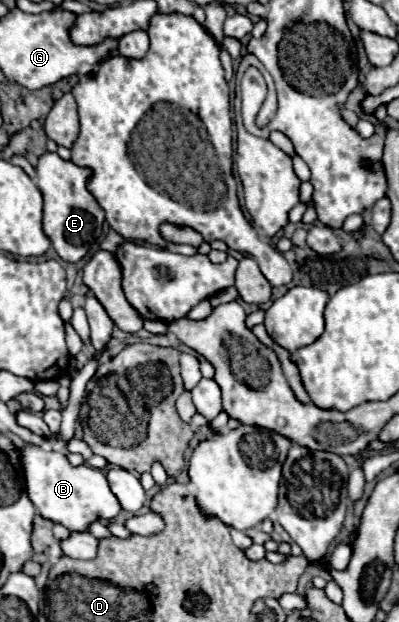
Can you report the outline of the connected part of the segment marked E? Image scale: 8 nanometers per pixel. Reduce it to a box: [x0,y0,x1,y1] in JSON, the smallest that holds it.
[36,152,104,262]

